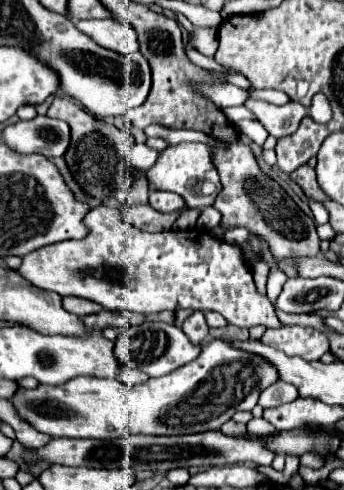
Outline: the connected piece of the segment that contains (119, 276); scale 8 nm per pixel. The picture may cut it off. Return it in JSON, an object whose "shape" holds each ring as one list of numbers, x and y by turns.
{"shape":[[98,205,86,213,84,225,88,227,88,235,84,239,70,239,52,245,44,245,28,255,24,255,24,263,20,265,20,275,28,279,32,285,56,291,58,295,76,295,82,299,90,299,100,303,110,311,130,311,130,313,160,313,160,311,176,311,180,309,200,309,200,311,218,311,230,325,236,327,280,327,280,319,268,297,262,297,254,291,252,271,246,265,238,245,230,245,226,241,214,239,204,229,188,229,188,231,160,231,148,233,128,225,122,219,120,207]]}

